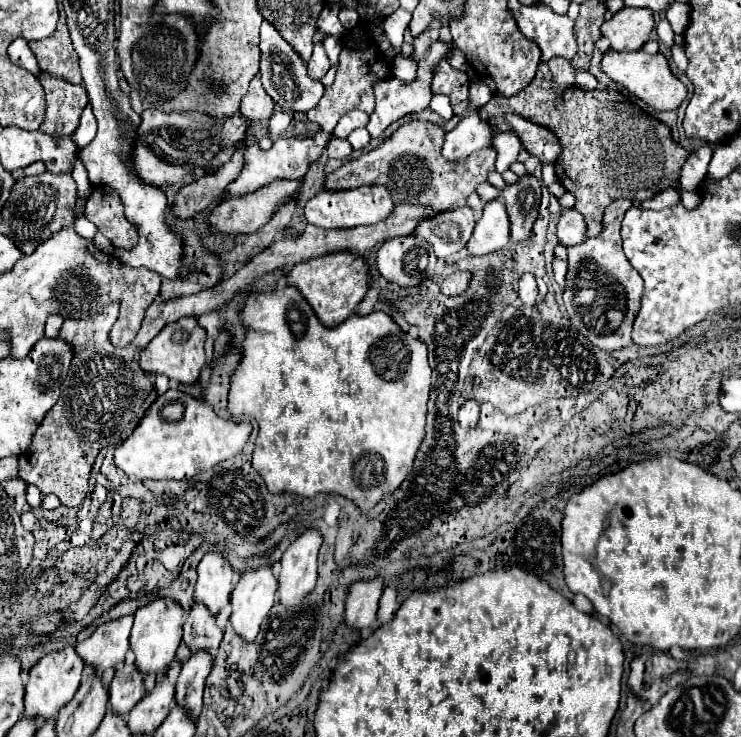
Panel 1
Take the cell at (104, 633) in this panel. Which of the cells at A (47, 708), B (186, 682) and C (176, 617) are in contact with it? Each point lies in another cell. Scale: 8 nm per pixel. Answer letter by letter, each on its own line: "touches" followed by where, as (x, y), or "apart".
A: touches (79, 656)
B: apart
C: touches (130, 631)

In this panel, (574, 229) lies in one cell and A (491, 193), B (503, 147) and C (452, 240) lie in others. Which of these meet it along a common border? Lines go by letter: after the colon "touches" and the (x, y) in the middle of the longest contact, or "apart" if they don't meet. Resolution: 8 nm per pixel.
A: apart
B: apart
C: apart

